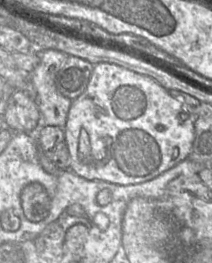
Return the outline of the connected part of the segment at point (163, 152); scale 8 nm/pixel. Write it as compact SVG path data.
M111 63L94 65L86 90L72 100L63 128L71 159L70 170L91 181L132 185L152 180L188 158L195 138L195 116L150 77Z

